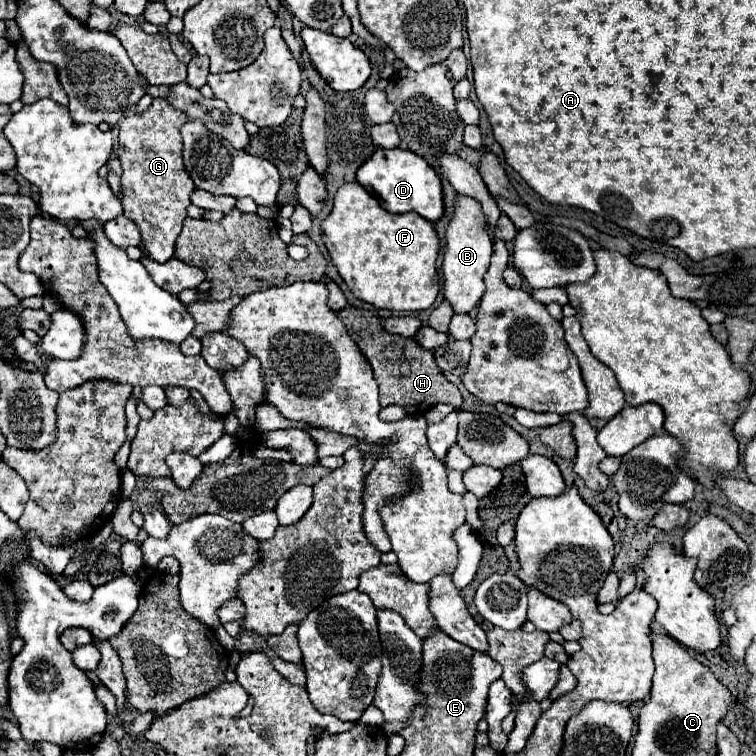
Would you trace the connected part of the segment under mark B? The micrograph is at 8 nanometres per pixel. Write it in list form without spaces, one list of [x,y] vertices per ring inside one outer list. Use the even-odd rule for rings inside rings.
[[[458,197],[456,213],[446,229],[446,253],[442,263],[444,273],[444,297],[452,305],[454,313],[470,313],[478,301],[482,299],[486,287],[484,287],[484,273],[490,265],[492,255],[492,237],[488,231],[486,217],[480,209],[480,203],[472,197]]]

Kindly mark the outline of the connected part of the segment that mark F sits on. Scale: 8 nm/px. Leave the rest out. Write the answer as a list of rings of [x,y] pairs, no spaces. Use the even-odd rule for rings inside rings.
[[[350,183],[336,191],[334,209],[328,215],[328,219],[322,221],[322,235],[334,267],[358,299],[378,309],[390,311],[424,311],[430,309],[436,301],[440,291],[440,281],[436,273],[440,239],[436,235],[434,225],[422,219],[418,213],[388,213],[386,209],[382,209],[378,199],[372,197],[364,187],[360,187],[358,183]]]

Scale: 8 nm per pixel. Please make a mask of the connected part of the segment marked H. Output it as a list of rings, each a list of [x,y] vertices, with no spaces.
[[[348,305],[344,311],[338,311],[338,317],[342,319],[350,337],[356,341],[362,355],[374,369],[374,379],[380,387],[380,405],[382,407],[400,405],[402,409],[406,409],[406,413],[410,417],[424,415],[436,403],[452,403],[456,409],[460,409],[462,395],[460,395],[458,387],[454,383],[450,383],[444,377],[444,373],[438,369],[432,351],[422,349],[412,339],[386,333],[380,325],[380,317],[376,317],[370,311]]]

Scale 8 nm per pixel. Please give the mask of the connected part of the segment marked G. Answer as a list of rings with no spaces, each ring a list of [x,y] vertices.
[[[154,99],[144,113],[130,115],[120,123],[118,159],[124,169],[124,215],[140,227],[142,245],[158,263],[172,259],[174,241],[182,231],[186,207],[190,205],[190,193],[194,191],[194,183],[182,165],[180,127],[184,123],[186,115],[164,99]]]

